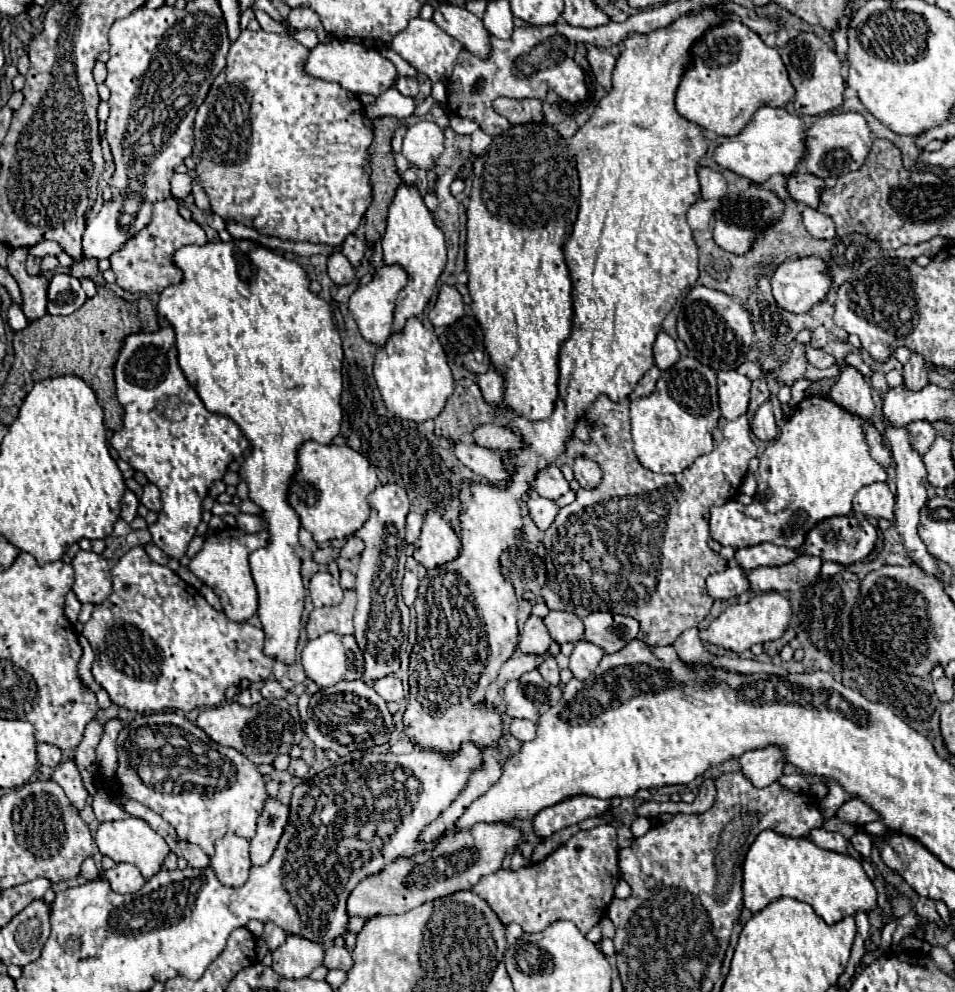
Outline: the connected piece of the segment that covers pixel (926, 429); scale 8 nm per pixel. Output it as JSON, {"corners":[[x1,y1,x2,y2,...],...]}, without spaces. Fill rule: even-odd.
{"corners":[[911,422,905,428,911,436,913,450,917,450,919,454,925,454,929,450,929,446,933,444,933,440,935,440,935,428,929,422]]}

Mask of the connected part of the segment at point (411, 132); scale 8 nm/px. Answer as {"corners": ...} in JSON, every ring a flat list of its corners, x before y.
{"corners":[[419,120,417,124,409,126,407,134,403,136,403,156,417,168,435,168,435,162,443,152,443,142,443,128,439,128,435,122]]}

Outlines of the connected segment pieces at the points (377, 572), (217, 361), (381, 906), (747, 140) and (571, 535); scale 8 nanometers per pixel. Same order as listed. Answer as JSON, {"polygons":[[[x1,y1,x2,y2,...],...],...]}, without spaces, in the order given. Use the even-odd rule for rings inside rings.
{"polygons":[[[381,484,369,496,371,516,357,536,365,542,361,562,355,574,357,610,353,618,355,640,365,658,365,682,375,682,399,670,399,652,407,646,411,614,401,598,401,580,405,570,405,516,409,498,397,484]],[[233,240,233,242,209,242,205,246,183,246,175,252,173,262,183,270,183,282,177,286,167,286,161,292,161,300,157,306,157,312,161,316,165,316,169,320,169,324,173,326,175,334,177,334,177,352,179,352,179,366,185,374,185,378,189,380,189,384,195,388,195,392,199,394,199,398,203,400,205,408,209,412,217,412,223,416,229,416,239,430,247,436,247,440,251,442,251,454,245,458,243,466,241,466,241,480,247,482,249,486,249,498,251,502,255,502,261,508,261,518,267,524,267,532,269,532,269,540,267,546,257,548,251,556,249,556,249,566,251,566,251,574,253,580,257,584,257,592,259,592,259,618,265,630,265,654,269,654,271,658,277,658,285,664,293,664,295,662,295,648,297,648,297,640,299,640,299,630,301,630,301,614,303,614,303,600,305,600,305,586,301,580,301,558,295,554,299,548,299,530,301,530,301,520,297,516,297,512,289,506,287,502,287,494,293,482,293,476,299,472,297,466,297,450,303,442,307,440,315,440,319,444,331,444,333,438,339,434,341,428,341,418,343,418,343,408,339,404,341,400,341,392,343,392,343,378,341,378,341,368,343,368,343,348,341,348,341,338,339,332,331,320,331,308,329,304,315,296,309,290,309,280,305,270,293,262,287,260,279,254,275,254,269,248,261,248,255,246,251,240]],[[477,824,471,832,461,830,453,836,445,836,435,850,413,856,411,860,397,860,381,874,359,882,347,900,349,916,371,918,379,914,401,914,423,902,469,890,481,876,497,872,503,856,517,850,521,840,521,832,505,824]],[[761,106,737,136,721,136,717,142,719,146,713,152,713,160,719,166,749,178,753,184,763,184,775,174,791,176,797,170,805,154,805,128,801,118,789,114,785,108]],[[599,396,587,408,587,420,593,424,589,430,589,442,583,442,575,436,567,440,567,462,573,462,579,456,589,458,599,464,603,476,595,490,579,490,575,502,563,506,549,530,543,534,543,544,547,556,553,562,553,572,547,574,541,596,549,610,573,612,579,618,585,618,591,612,627,614,641,624,641,632,637,636,639,640,643,640,647,646,665,646,673,644,683,630,695,628,701,620,705,620,713,606,713,598,707,594,705,580,709,574,723,572,727,568,727,560,719,552,713,552,707,544,709,508,721,506,731,498,747,472,749,460,755,458,757,448,749,434,749,420,743,414,733,422,721,420,713,432,715,448,711,454,697,458,679,474,655,474,641,466,633,452,629,402,629,398,613,402,607,396],[597,534,603,534,603,544,593,546,591,554,591,536]]]}

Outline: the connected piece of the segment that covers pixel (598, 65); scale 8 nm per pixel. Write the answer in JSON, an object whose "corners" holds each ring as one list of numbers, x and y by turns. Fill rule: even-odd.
{"corners":[[587,46,589,54,587,54,587,60,591,64,591,70,593,70,593,76,595,80,605,86,605,90,611,90,611,72,615,68,615,56,611,56,609,52,603,52,595,46]]}

